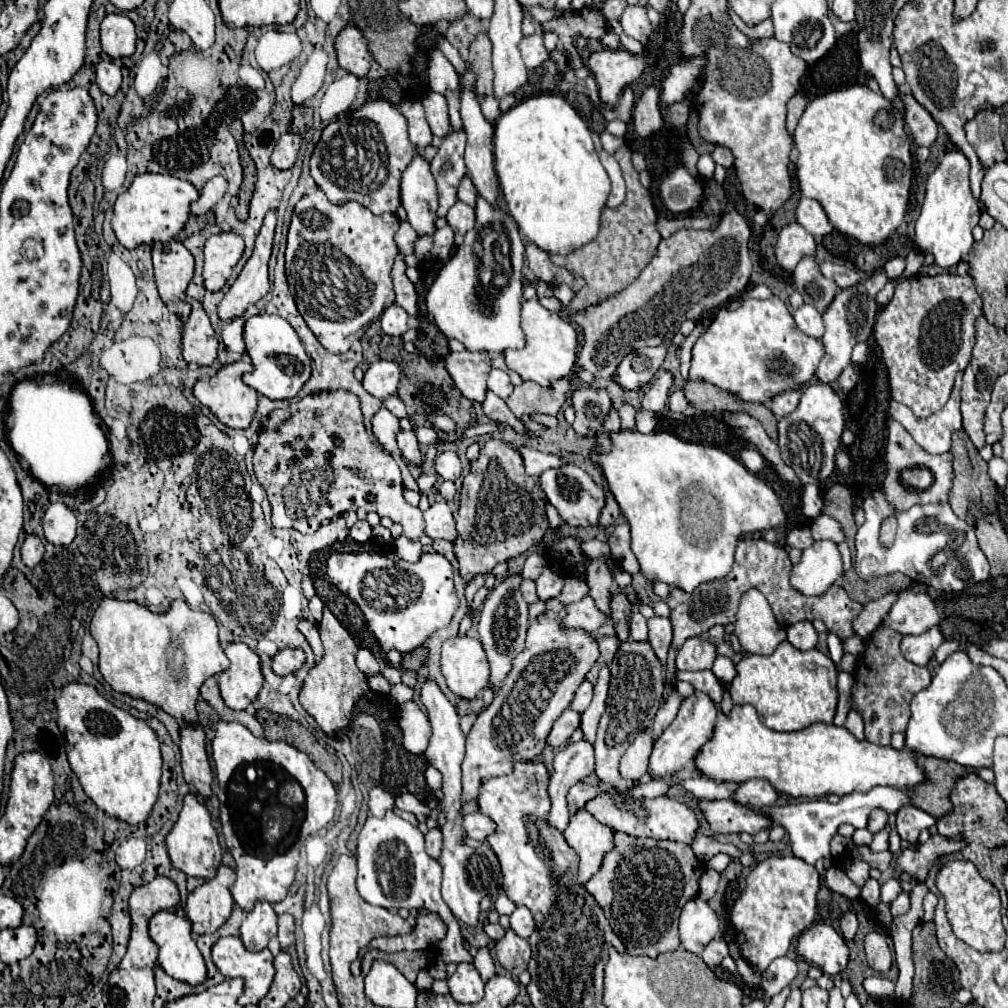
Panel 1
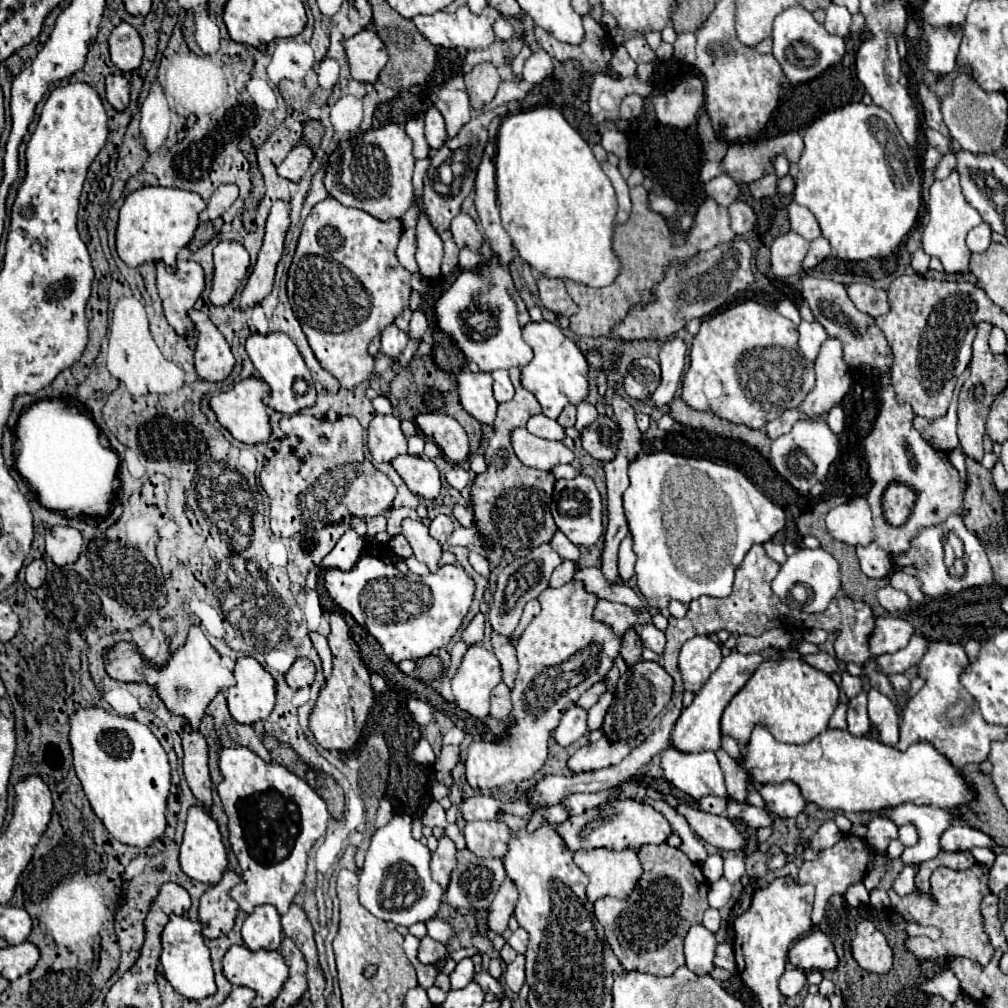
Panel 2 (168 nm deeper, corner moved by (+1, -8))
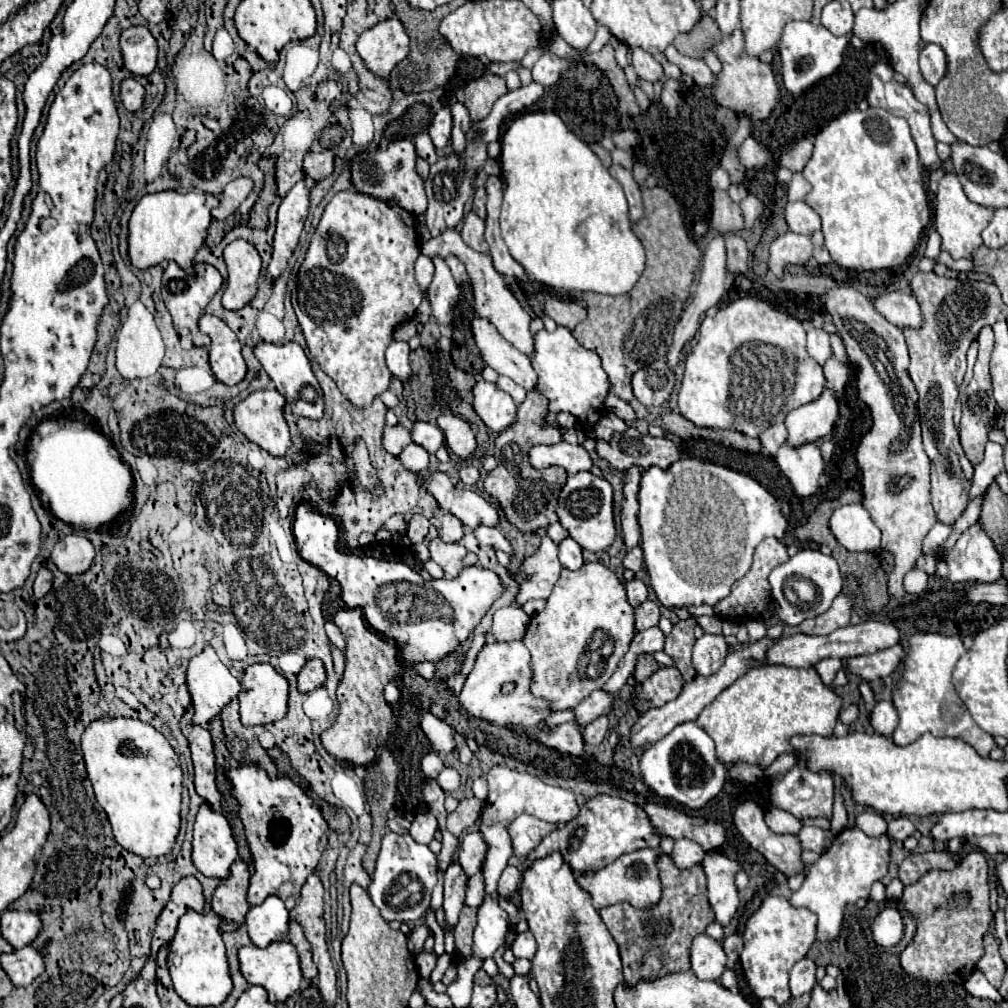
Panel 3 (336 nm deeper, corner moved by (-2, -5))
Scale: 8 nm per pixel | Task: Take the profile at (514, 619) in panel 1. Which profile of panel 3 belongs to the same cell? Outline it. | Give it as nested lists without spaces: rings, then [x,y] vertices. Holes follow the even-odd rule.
[[[543,535],[539,549],[533,555],[525,557],[517,571],[513,571],[513,579],[519,583],[515,605],[523,605],[527,599],[535,597],[547,599],[551,595],[551,589],[561,573],[557,553],[557,545],[547,535]]]

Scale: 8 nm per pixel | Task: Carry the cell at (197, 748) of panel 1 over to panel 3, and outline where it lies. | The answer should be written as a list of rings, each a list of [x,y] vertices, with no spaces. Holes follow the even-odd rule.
[[[188,708],[181,719],[183,735],[191,747],[191,759],[195,767],[195,791],[215,809],[221,811],[221,795],[215,787],[215,755],[213,743],[207,729],[190,725],[194,710]]]

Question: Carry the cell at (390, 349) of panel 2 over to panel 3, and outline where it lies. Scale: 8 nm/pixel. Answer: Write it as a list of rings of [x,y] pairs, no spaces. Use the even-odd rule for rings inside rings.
[[[393,341],[387,349],[387,367],[389,371],[403,379],[409,379],[411,375],[411,367],[409,367],[409,345],[405,341]]]

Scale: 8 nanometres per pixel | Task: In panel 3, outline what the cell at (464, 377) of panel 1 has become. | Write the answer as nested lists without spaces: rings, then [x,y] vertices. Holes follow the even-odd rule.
[[[479,379],[473,387],[473,397],[473,409],[491,431],[499,433],[515,421],[517,405],[511,395],[497,387],[497,383],[487,383]]]

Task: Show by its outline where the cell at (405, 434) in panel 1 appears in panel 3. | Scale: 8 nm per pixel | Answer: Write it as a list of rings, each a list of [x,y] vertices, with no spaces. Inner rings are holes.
[[[427,471],[419,473],[417,481],[421,487],[431,493],[439,507],[453,513],[461,523],[473,529],[479,523],[497,525],[497,511],[491,507],[489,501],[479,497],[473,489],[455,489],[449,477],[441,471]]]

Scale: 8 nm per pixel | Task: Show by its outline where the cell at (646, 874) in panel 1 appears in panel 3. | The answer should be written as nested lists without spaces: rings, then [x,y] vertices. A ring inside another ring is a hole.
[[[661,853],[657,857],[657,869],[663,893],[653,909],[637,909],[629,903],[615,903],[599,911],[603,923],[619,945],[623,975],[629,985],[637,983],[645,973],[651,973],[651,963],[643,963],[643,957],[649,949],[661,951],[661,969],[657,973],[665,975],[689,969],[689,949],[693,937],[703,933],[705,927],[715,919],[715,913],[707,901],[707,881],[701,865],[693,865],[691,869],[681,871],[669,855]]]

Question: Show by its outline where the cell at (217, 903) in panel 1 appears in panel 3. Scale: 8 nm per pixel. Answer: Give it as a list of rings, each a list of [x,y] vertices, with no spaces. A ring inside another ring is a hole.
[[[237,859],[231,865],[229,877],[213,893],[213,899],[211,899],[213,911],[221,919],[227,919],[227,921],[233,921],[233,923],[241,925],[247,911],[249,911],[249,903],[245,899],[247,887],[249,887],[247,865],[241,859]]]

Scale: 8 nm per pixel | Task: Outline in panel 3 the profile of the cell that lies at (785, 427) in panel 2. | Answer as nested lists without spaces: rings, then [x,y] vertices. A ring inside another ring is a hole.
[[[773,423],[769,429],[765,429],[763,433],[761,433],[761,443],[763,443],[763,447],[771,453],[771,455],[775,455],[775,451],[787,441],[787,427],[785,427],[785,423]]]

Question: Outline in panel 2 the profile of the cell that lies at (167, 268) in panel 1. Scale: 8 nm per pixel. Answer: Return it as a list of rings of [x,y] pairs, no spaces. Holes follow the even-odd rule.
[[[178,256],[178,270],[168,272],[164,262],[156,262],[158,268],[158,294],[164,304],[168,324],[180,336],[196,336],[196,328],[188,316],[200,294],[204,292],[204,270],[198,262]]]

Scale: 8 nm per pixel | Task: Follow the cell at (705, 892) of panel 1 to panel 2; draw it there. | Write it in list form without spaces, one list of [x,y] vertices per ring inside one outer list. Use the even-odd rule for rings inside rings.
[[[708,908],[706,910],[706,914],[704,914],[704,922],[702,922],[710,932],[718,932],[718,928],[720,928],[720,914],[718,914],[718,910],[714,910],[714,908]]]

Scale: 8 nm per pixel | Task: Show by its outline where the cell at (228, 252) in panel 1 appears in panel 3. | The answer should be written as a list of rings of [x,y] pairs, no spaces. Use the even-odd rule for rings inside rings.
[[[245,239],[229,243],[223,251],[223,259],[229,271],[227,285],[223,291],[225,309],[241,309],[257,293],[257,277],[261,271],[261,257],[257,249]]]

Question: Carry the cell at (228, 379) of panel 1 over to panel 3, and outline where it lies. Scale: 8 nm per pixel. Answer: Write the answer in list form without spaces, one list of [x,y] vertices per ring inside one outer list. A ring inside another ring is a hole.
[[[261,389],[261,391],[253,391],[249,393],[243,401],[239,401],[233,409],[233,419],[237,429],[253,443],[257,443],[259,447],[263,447],[265,451],[269,451],[271,455],[285,455],[285,451],[291,447],[291,437],[289,437],[289,429],[287,423],[283,419],[283,405],[285,399],[279,391],[275,389]]]

